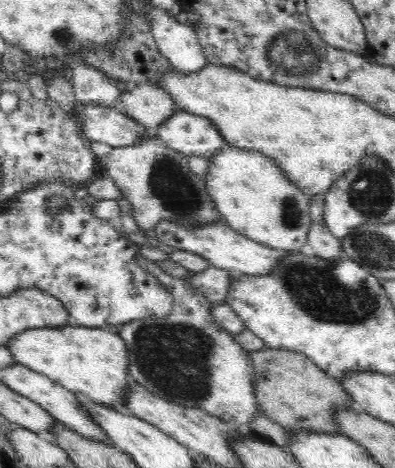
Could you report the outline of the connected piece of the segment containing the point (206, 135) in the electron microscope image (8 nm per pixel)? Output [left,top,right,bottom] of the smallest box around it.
[155,110,228,157]

